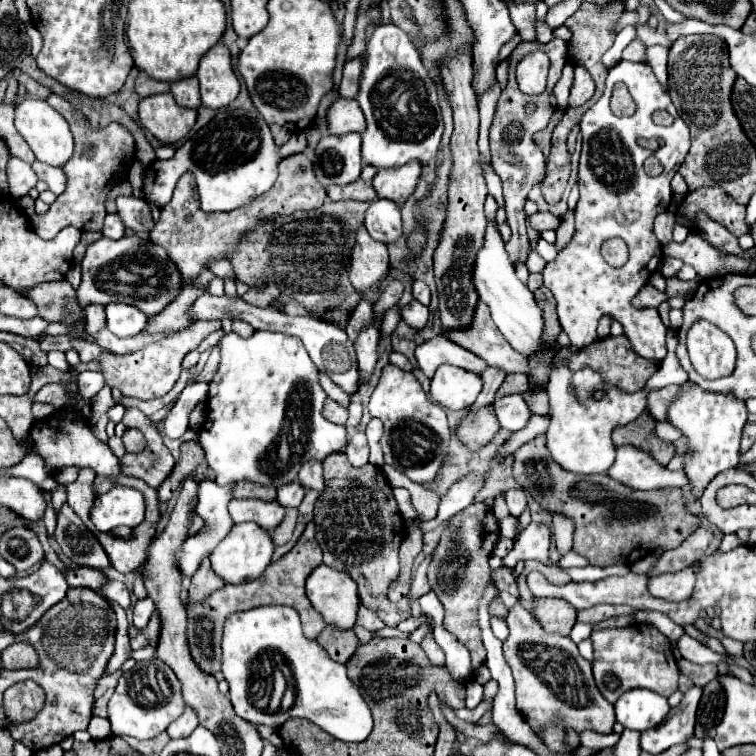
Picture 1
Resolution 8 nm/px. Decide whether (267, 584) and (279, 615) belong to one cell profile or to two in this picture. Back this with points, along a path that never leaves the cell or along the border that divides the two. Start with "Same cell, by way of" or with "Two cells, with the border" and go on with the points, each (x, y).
Two cells, with the border (222, 671), (224, 625), (226, 619), (235, 612), (268, 605), (292, 606), (299, 613), (303, 634), (308, 639), (317, 639)

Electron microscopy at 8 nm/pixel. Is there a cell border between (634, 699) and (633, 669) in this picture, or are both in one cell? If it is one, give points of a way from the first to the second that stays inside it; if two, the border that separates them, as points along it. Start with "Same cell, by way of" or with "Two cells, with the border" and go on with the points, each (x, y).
Two cells, with the border (614, 705), (623, 694), (637, 688), (652, 690), (668, 699)

